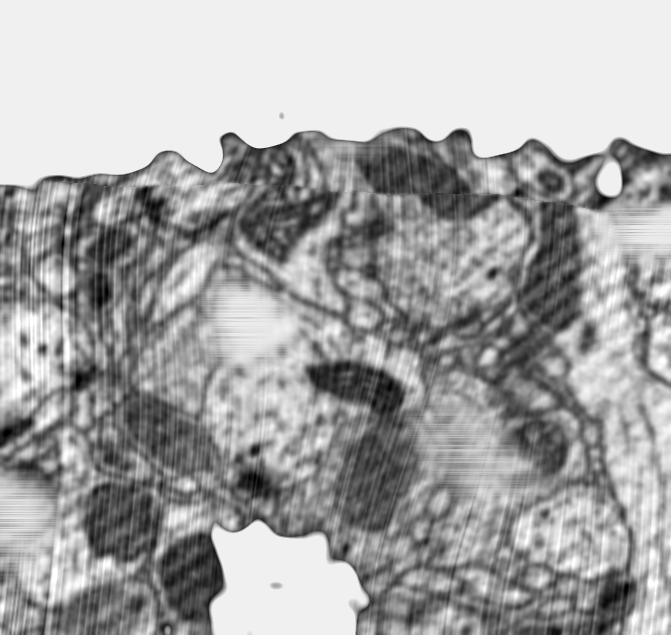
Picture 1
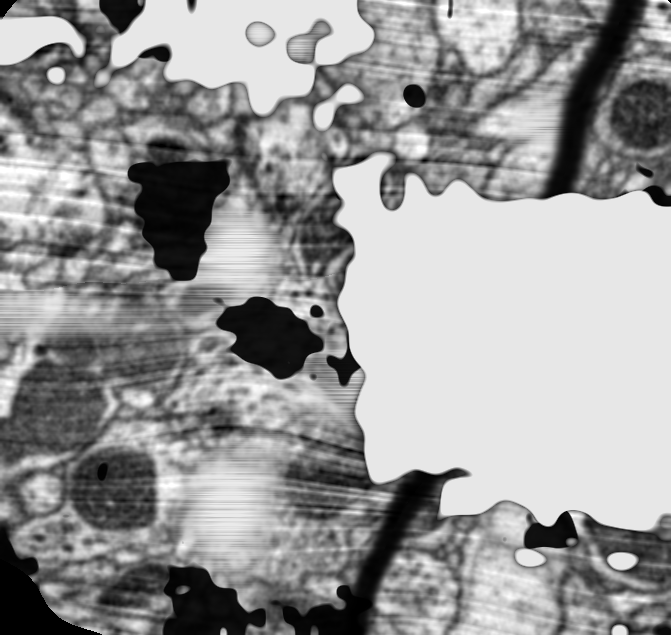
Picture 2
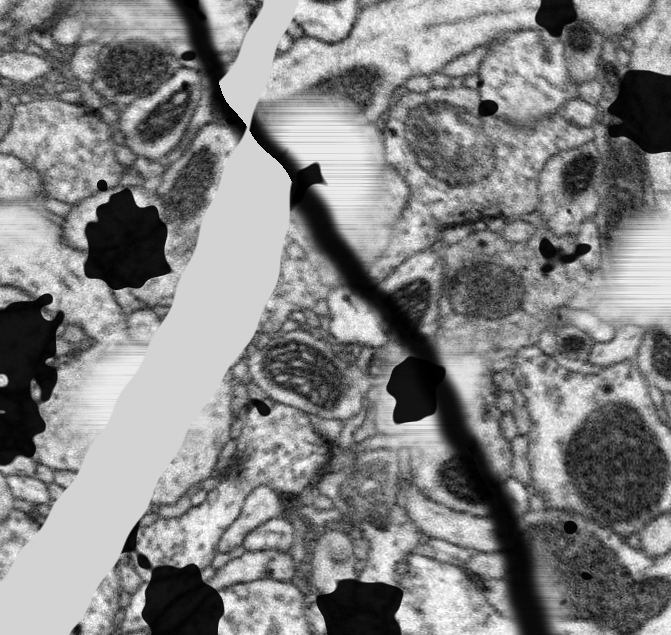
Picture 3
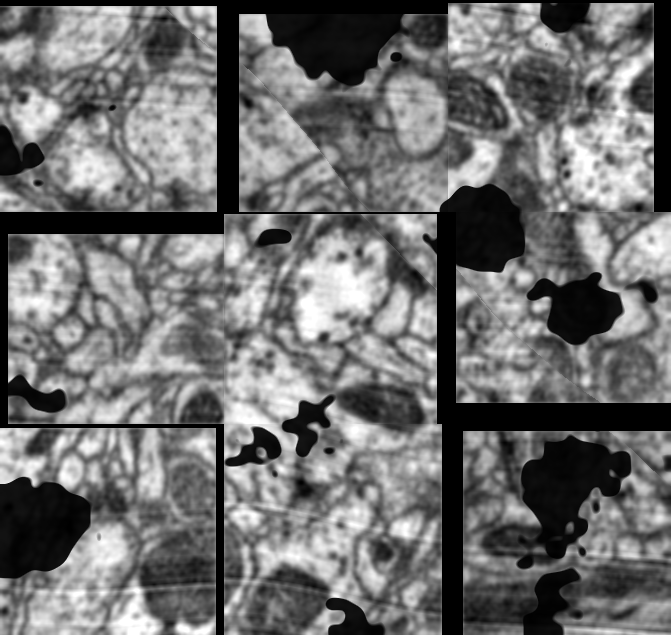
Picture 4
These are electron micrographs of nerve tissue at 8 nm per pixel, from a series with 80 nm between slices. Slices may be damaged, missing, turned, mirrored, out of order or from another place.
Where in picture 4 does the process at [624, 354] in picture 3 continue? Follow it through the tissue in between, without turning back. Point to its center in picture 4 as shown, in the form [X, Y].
[375, 582]

